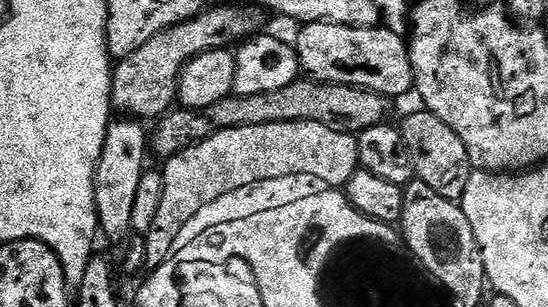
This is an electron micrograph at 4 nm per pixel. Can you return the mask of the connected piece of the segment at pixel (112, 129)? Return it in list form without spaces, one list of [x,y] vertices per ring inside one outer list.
[[[120,117],[120,120],[118,120],[117,118],[115,121],[109,123],[108,131],[105,133],[105,141],[102,145],[101,155],[99,159],[96,160],[94,164],[94,170],[91,172],[90,175],[90,185],[94,189],[94,201],[96,202],[96,216],[98,217],[98,221],[100,222],[99,230],[103,232],[103,234],[105,231],[105,233],[108,234],[109,237],[112,239],[120,239],[123,237],[124,234],[129,234],[132,225],[132,206],[134,205],[136,194],[138,193],[139,181],[144,176],[146,170],[144,158],[149,158],[150,155],[150,135],[147,130],[144,132],[144,127],[145,124],[143,122],[137,121],[131,117]]]

